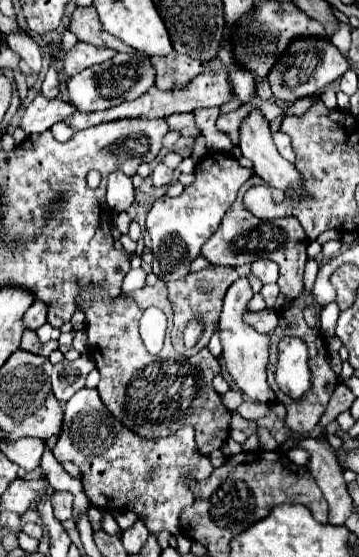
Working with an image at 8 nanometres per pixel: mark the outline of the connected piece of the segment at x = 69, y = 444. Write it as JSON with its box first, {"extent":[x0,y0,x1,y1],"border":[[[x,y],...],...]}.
{"extent":[52,387,214,535],"border":[[[84,387],[66,403],[62,433],[52,449],[54,457],[60,463],[72,461],[82,469],[84,493],[94,507],[104,511],[134,511],[136,515],[146,515],[150,533],[166,529],[178,535],[180,511],[194,503],[194,493],[186,485],[186,479],[194,479],[194,475],[182,473],[206,475],[214,469],[210,459],[196,451],[194,429],[182,427],[162,439],[142,439],[114,419],[102,401],[96,401],[96,391]]]}

